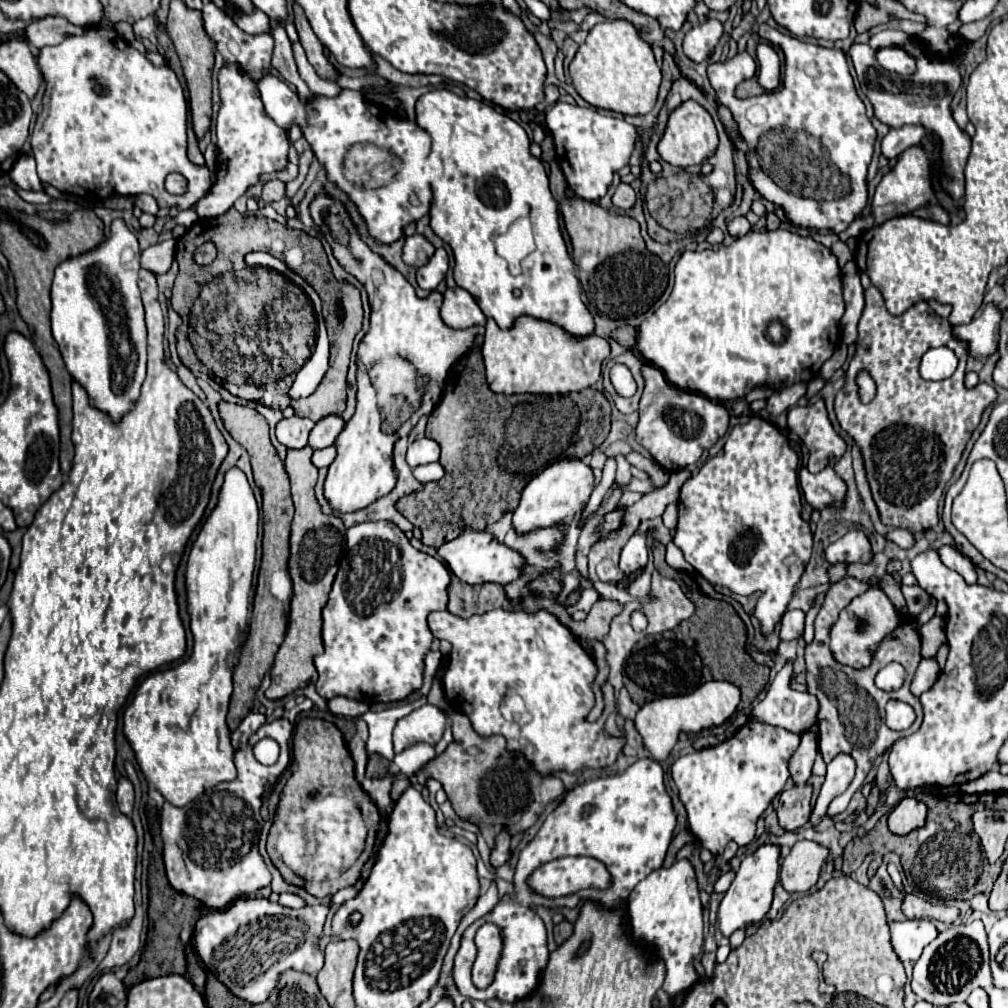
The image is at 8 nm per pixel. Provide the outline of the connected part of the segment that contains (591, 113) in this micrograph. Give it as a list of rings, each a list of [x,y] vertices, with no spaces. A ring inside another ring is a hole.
[[[556,102],[546,114],[546,126],[554,136],[558,162],[566,182],[574,194],[588,202],[598,202],[606,196],[616,170],[628,164],[628,158],[638,138],[638,128],[628,124],[614,112],[594,107],[572,106]]]

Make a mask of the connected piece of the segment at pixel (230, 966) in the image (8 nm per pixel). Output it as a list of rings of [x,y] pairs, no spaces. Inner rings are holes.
[[[236,898],[224,910],[208,912],[194,926],[194,942],[198,956],[206,968],[238,998],[248,1000],[250,1004],[264,1002],[270,990],[278,982],[282,970],[300,970],[316,976],[324,964],[324,952],[318,948],[318,938],[328,914],[328,906],[314,906],[310,918],[302,916],[300,910],[282,906],[280,902],[270,902],[268,898]],[[296,920],[304,920],[304,932],[300,938],[292,938],[290,932],[302,926],[296,926]]]

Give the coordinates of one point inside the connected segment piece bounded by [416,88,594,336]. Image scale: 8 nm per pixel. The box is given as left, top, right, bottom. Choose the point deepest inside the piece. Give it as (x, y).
(485, 152)

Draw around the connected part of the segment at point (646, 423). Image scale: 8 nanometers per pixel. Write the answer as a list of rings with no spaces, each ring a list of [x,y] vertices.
[[[642,362],[642,376],[646,386],[640,400],[636,440],[652,454],[652,458],[664,470],[676,472],[688,464],[694,464],[700,458],[702,450],[712,448],[728,432],[730,412],[720,402],[714,402],[702,394],[676,388],[650,362]]]

